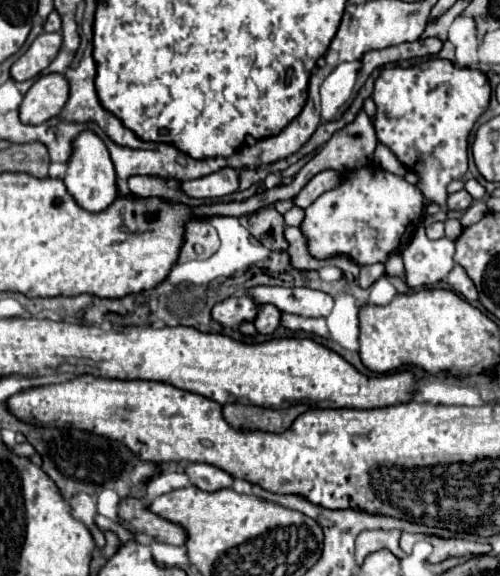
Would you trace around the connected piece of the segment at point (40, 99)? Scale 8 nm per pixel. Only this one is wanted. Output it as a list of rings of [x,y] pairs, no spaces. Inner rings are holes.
[[[58,73],[42,75],[24,95],[24,101],[20,105],[20,119],[28,125],[46,123],[62,111],[66,101],[68,81]]]

